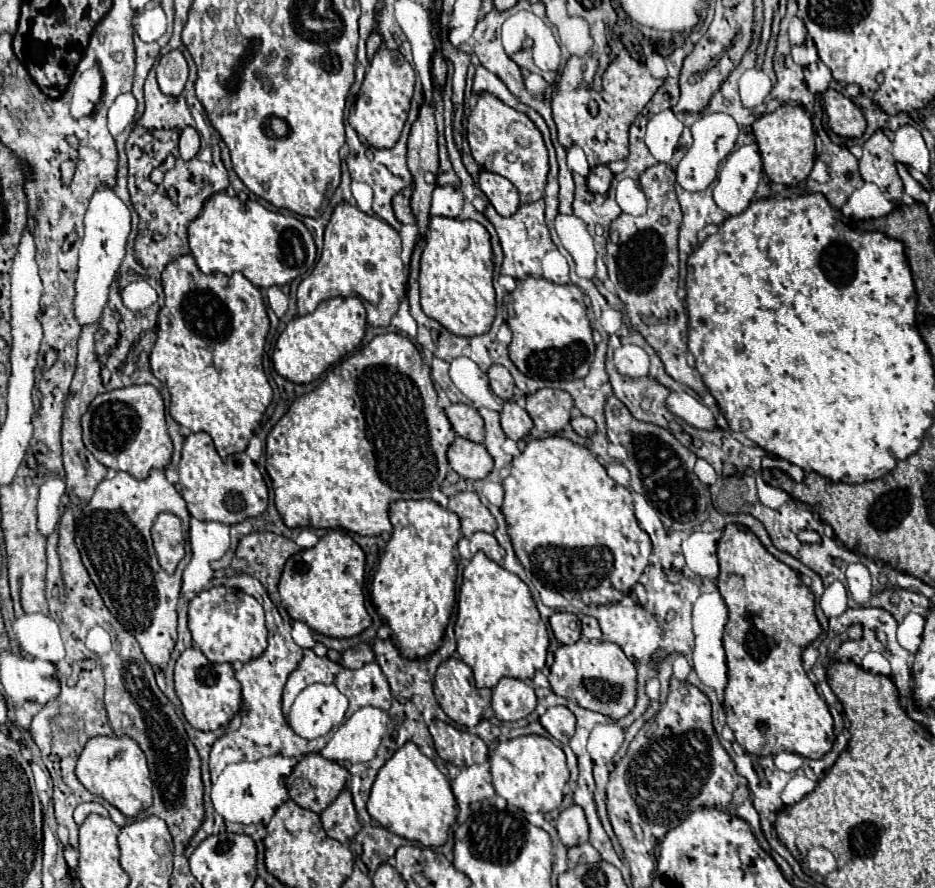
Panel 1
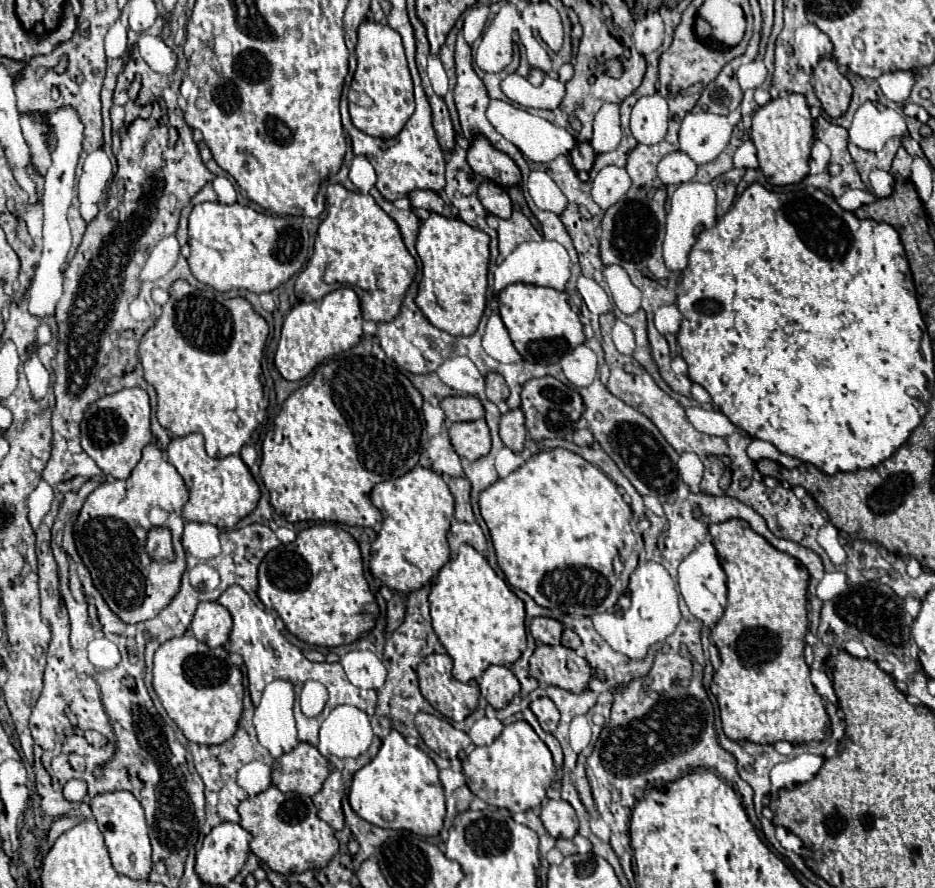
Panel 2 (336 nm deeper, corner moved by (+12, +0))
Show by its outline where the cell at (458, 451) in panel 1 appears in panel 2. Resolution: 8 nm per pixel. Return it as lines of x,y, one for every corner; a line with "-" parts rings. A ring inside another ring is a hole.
484,419
452,423
448,431
456,453
468,461
476,461
490,451
490,429

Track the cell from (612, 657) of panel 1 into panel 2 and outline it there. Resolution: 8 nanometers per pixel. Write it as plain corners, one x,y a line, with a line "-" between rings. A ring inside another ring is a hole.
538,645
530,657
530,675
538,683
580,693
590,681
590,665
564,645

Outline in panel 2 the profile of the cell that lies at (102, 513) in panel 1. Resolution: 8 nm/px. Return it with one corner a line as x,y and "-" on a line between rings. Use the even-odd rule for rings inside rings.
156,443
144,447
142,459
128,479
106,481
88,495
74,525
76,549
90,569
96,589
122,621
140,623
152,619
170,603
170,597
178,593
186,569
186,553
182,549
182,507
186,501
188,489
182,475
166,461
-
152,507
168,511
166,523
172,533
174,561
154,561
146,553
146,531
150,531
148,513

